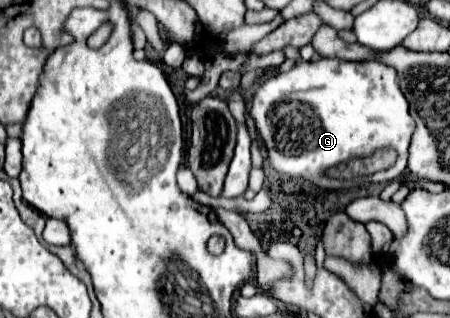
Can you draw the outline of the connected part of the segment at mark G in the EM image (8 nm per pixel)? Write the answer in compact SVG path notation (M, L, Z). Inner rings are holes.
M300 60L288 72L278 72L256 88L250 116L266 144L270 164L284 178L312 182L330 190L398 178L406 168L410 136L414 132L414 118L400 92L396 70L378 60ZM380 148L392 148L398 154L394 166L384 172L352 180L334 180L324 174L332 166L372 156Z

